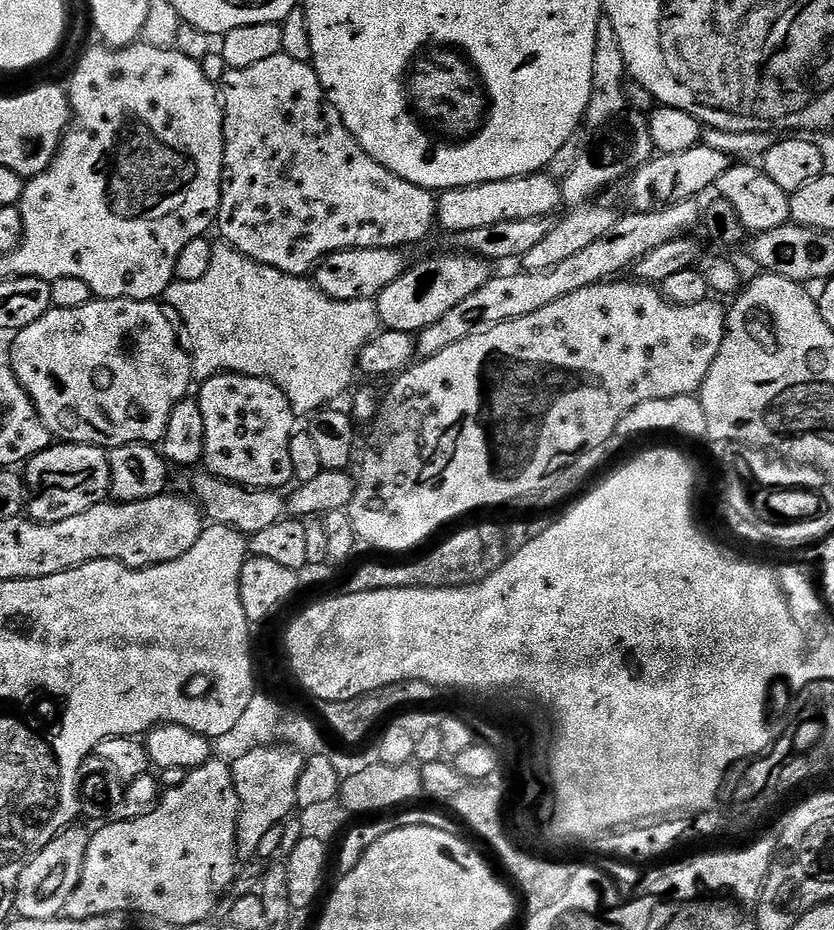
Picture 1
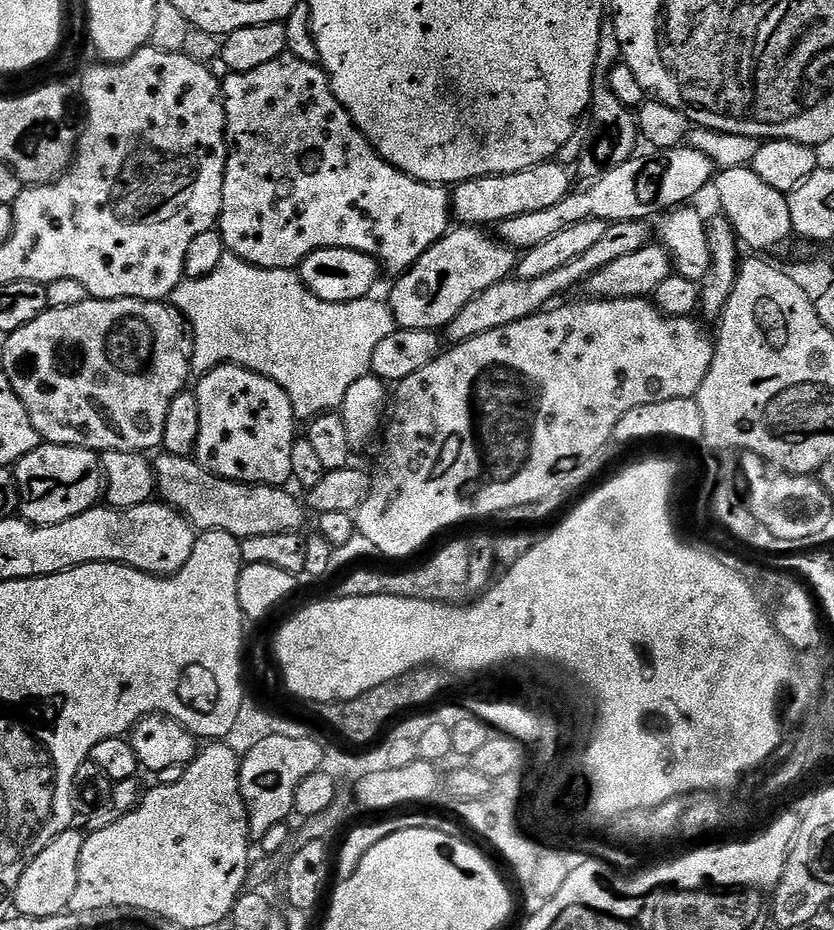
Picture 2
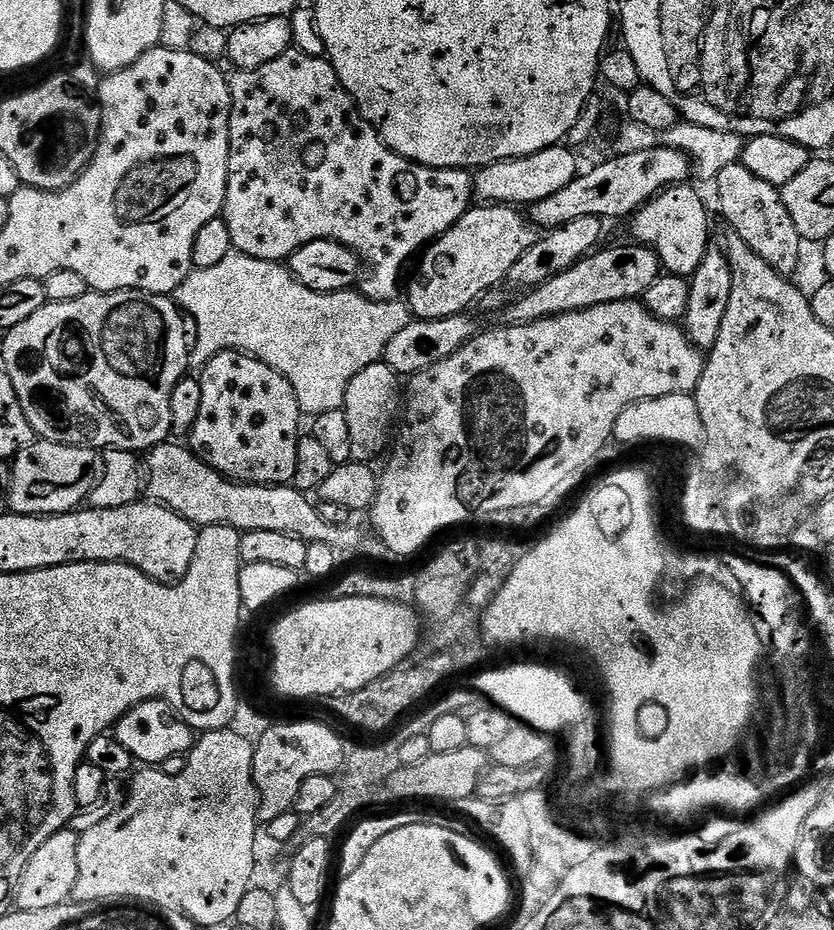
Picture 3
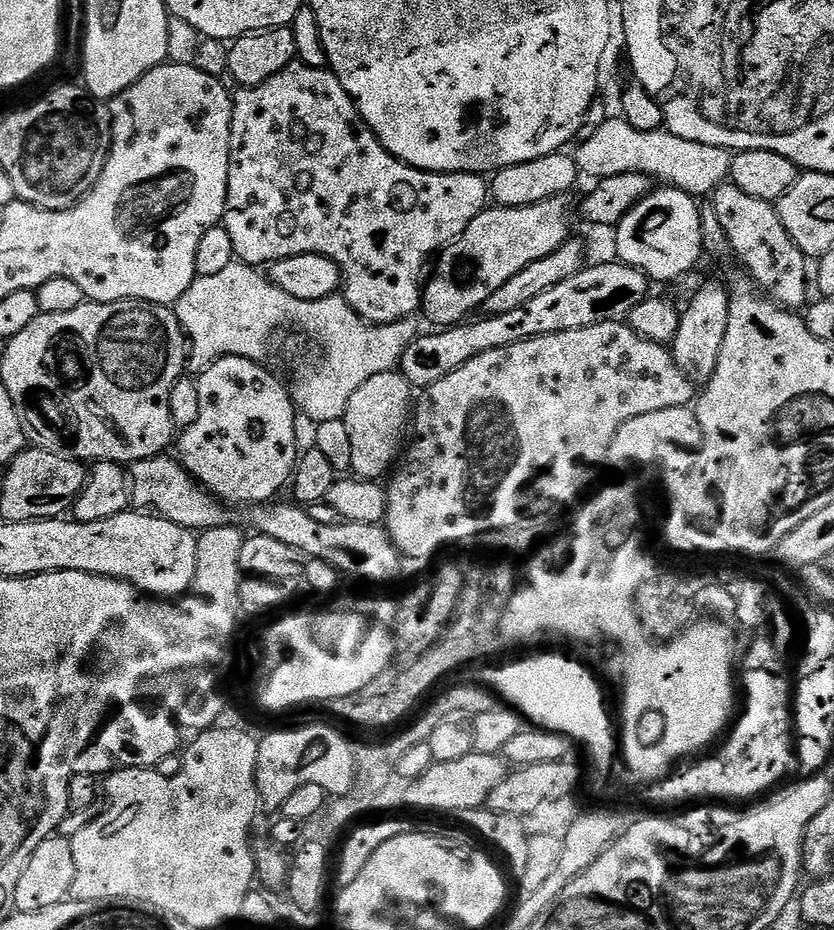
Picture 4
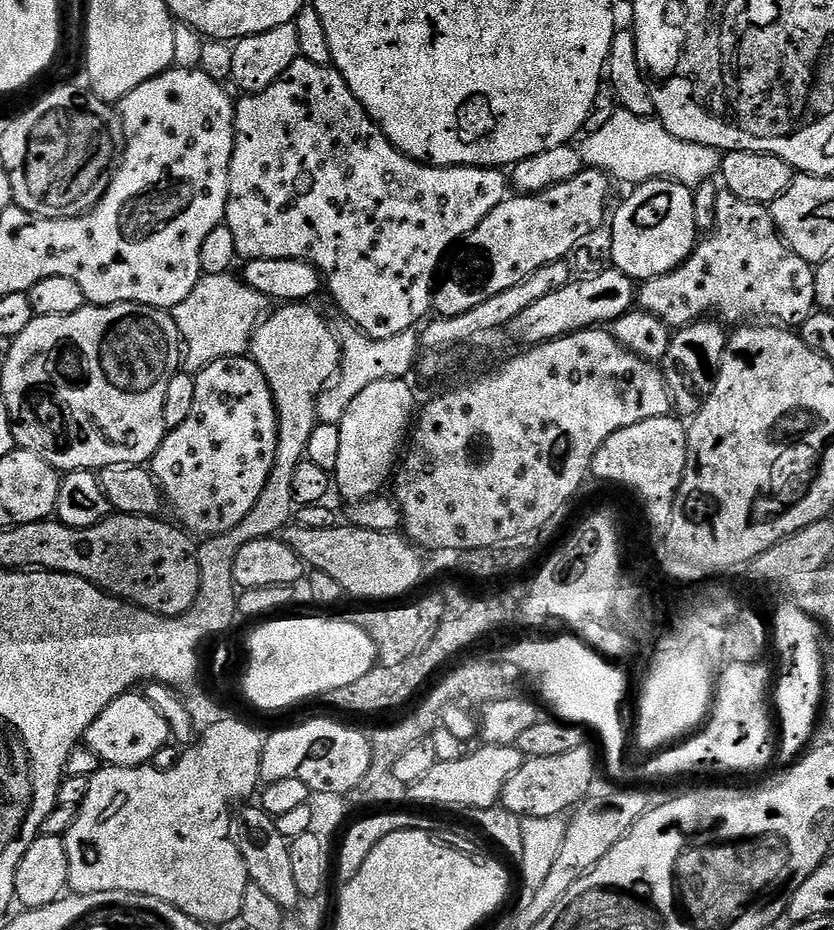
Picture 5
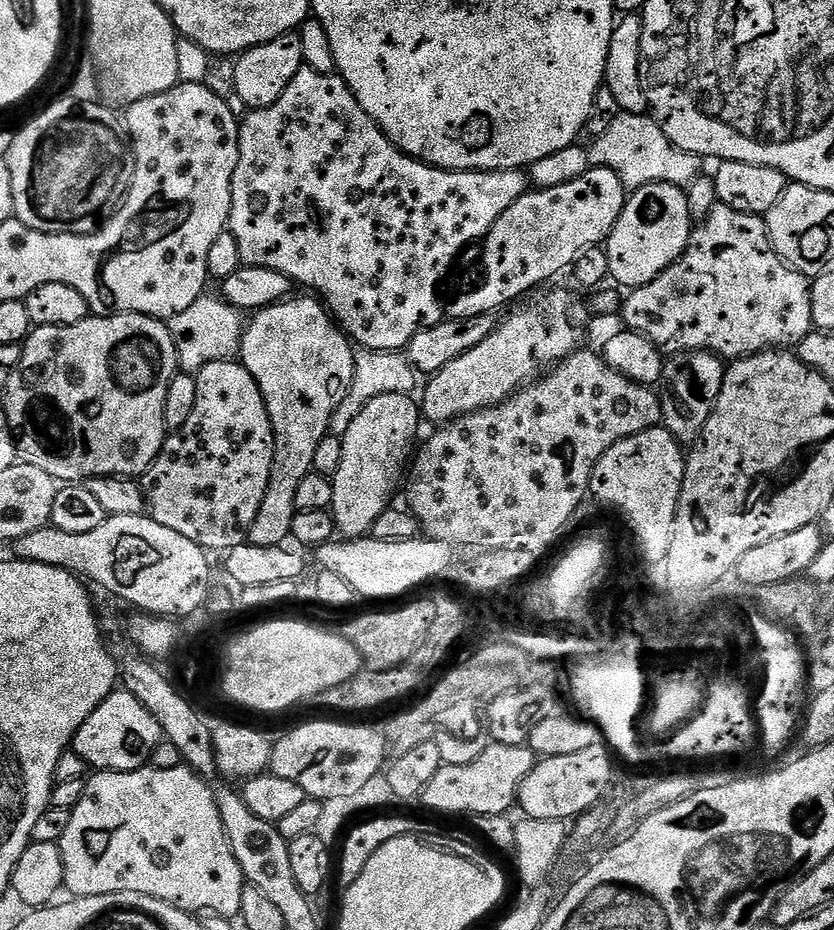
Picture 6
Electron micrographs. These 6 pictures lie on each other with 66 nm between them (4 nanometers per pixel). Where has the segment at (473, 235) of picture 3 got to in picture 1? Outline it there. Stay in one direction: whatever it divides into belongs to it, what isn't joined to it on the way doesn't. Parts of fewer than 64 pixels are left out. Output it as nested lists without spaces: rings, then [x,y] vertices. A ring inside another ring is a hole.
[[[449,250],[450,252],[440,252],[437,256],[432,256],[429,260],[416,260],[408,267],[396,281],[390,282],[380,294],[376,296],[376,309],[380,315],[381,325],[387,330],[398,330],[399,332],[411,332],[419,334],[423,328],[428,328],[430,322],[438,322],[446,310],[462,302],[474,290],[486,286],[486,282],[494,275],[493,265],[486,259],[481,259],[477,255],[461,250]]]

